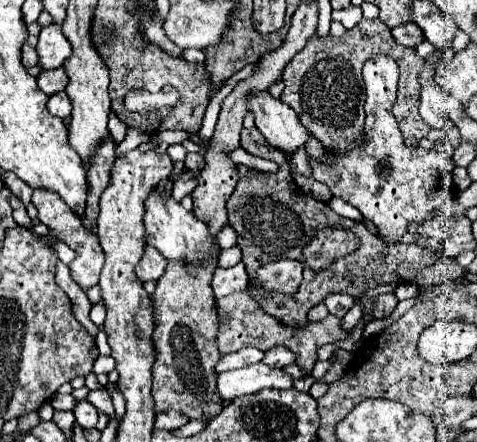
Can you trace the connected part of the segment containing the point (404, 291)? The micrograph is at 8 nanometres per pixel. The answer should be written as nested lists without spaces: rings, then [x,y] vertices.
[[[404,282],[404,284],[398,284],[398,286],[396,286],[396,290],[394,290],[394,296],[396,296],[398,300],[406,300],[406,298],[412,298],[412,296],[416,296],[416,292],[418,292],[418,286],[416,286],[416,284]]]

